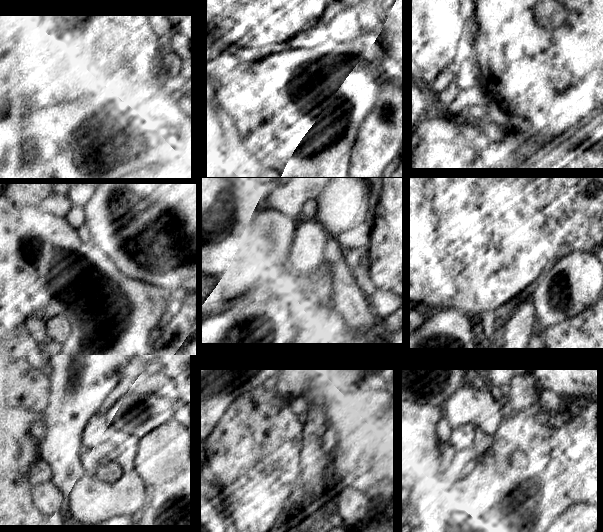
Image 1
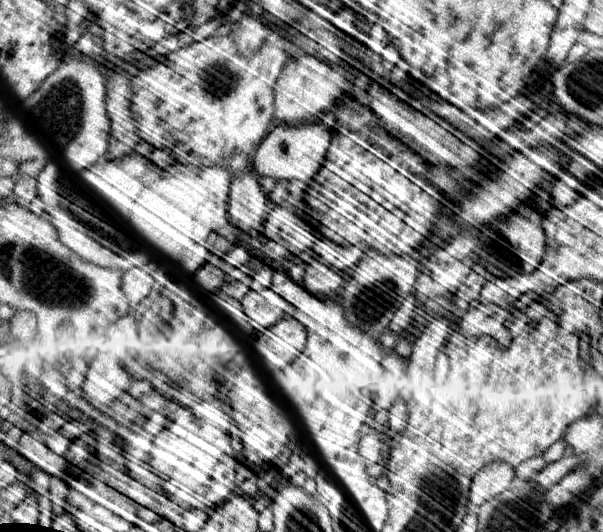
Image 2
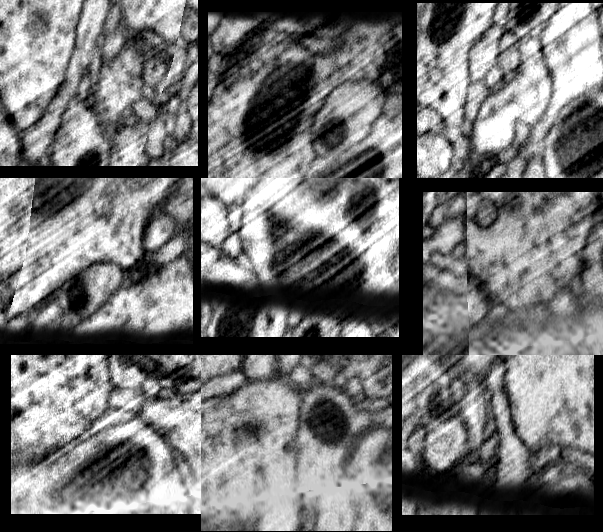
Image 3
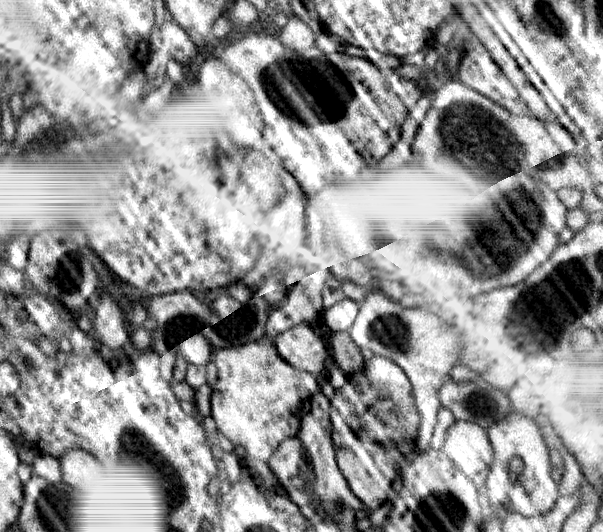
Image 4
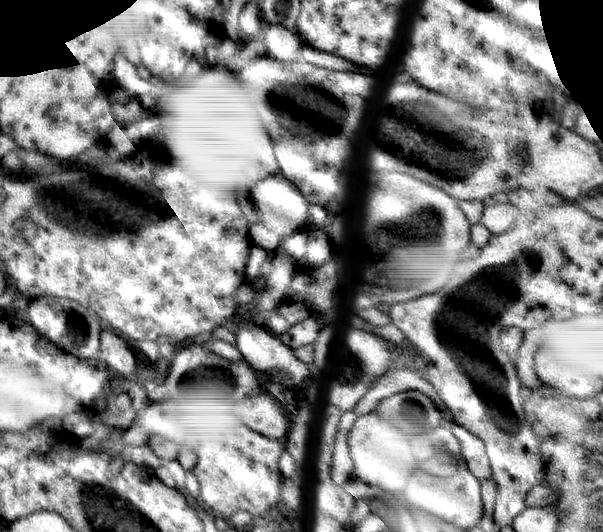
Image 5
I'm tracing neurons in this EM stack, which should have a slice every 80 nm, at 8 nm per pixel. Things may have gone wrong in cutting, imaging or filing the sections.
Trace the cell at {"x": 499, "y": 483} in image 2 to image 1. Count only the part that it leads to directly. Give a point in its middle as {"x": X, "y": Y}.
{"x": 574, "y": 529}

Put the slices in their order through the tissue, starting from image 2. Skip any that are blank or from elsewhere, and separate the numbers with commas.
2, 4, 1, 5, 3

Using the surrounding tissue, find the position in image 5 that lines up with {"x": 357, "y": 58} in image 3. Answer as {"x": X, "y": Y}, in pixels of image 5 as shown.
{"x": 30, "y": 487}

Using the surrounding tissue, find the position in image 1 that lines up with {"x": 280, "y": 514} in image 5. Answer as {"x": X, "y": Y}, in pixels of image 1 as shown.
{"x": 334, "y": 488}

